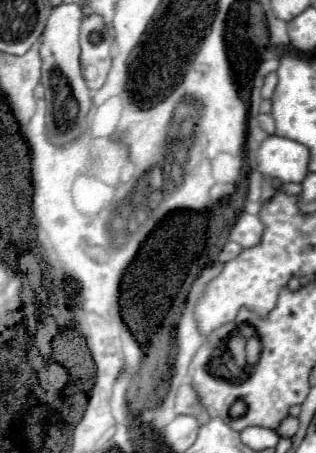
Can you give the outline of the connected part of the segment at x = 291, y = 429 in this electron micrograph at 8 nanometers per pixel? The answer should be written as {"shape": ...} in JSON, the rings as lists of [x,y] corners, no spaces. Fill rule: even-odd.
{"shape":[[[288,417],[288,419],[282,421],[282,425],[278,429],[278,435],[280,437],[292,437],[298,431],[298,427],[300,427],[300,419],[298,417]]]}

